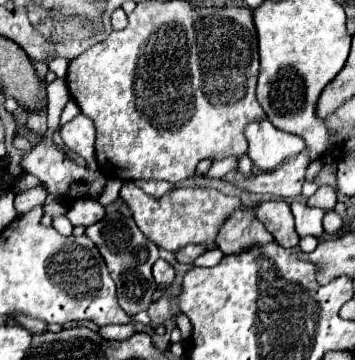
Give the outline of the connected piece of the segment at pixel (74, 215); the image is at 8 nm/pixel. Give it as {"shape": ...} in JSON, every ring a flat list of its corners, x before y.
{"shape":[[93,198,73,202,73,206,67,212,67,218,71,220,73,226,85,226,85,228,99,222,103,216,105,216,105,208]]}

